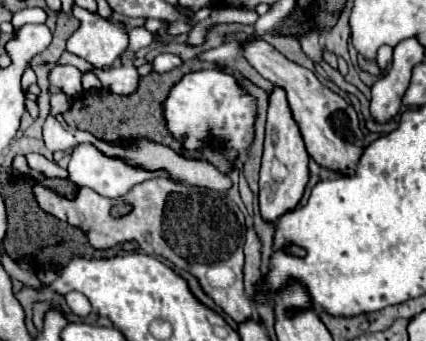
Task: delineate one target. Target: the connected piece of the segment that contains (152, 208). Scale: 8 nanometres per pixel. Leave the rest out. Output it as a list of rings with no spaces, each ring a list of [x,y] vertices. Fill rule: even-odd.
[[[151,178],[151,180],[145,180],[137,186],[133,186],[125,196],[121,198],[105,198],[101,194],[97,194],[95,190],[91,188],[79,188],[77,196],[73,200],[67,200],[63,196],[57,196],[55,192],[43,188],[43,186],[35,186],[35,196],[37,196],[37,202],[39,206],[53,214],[55,218],[63,220],[63,222],[69,222],[71,226],[77,226],[81,228],[91,246],[97,248],[97,250],[109,250],[121,242],[137,242],[147,254],[155,254],[155,256],[163,256],[165,260],[169,260],[173,266],[181,268],[181,270],[187,270],[191,272],[197,280],[199,280],[199,286],[201,290],[225,312],[229,314],[237,324],[241,322],[247,322],[251,318],[259,320],[255,308],[251,306],[249,298],[245,298],[243,294],[243,242],[245,242],[245,216],[243,212],[239,210],[239,206],[227,198],[227,194],[223,192],[215,192],[215,190],[205,190],[205,188],[185,188],[185,186],[179,186],[175,182],[169,182],[167,178]],[[117,202],[127,202],[131,206],[131,212],[125,214],[125,216],[119,216],[119,218],[113,218],[111,216],[111,208],[117,206]],[[213,266],[227,266],[229,270],[233,270],[235,274],[235,282],[227,288],[215,288],[209,284],[207,280],[207,272],[209,268]]]

